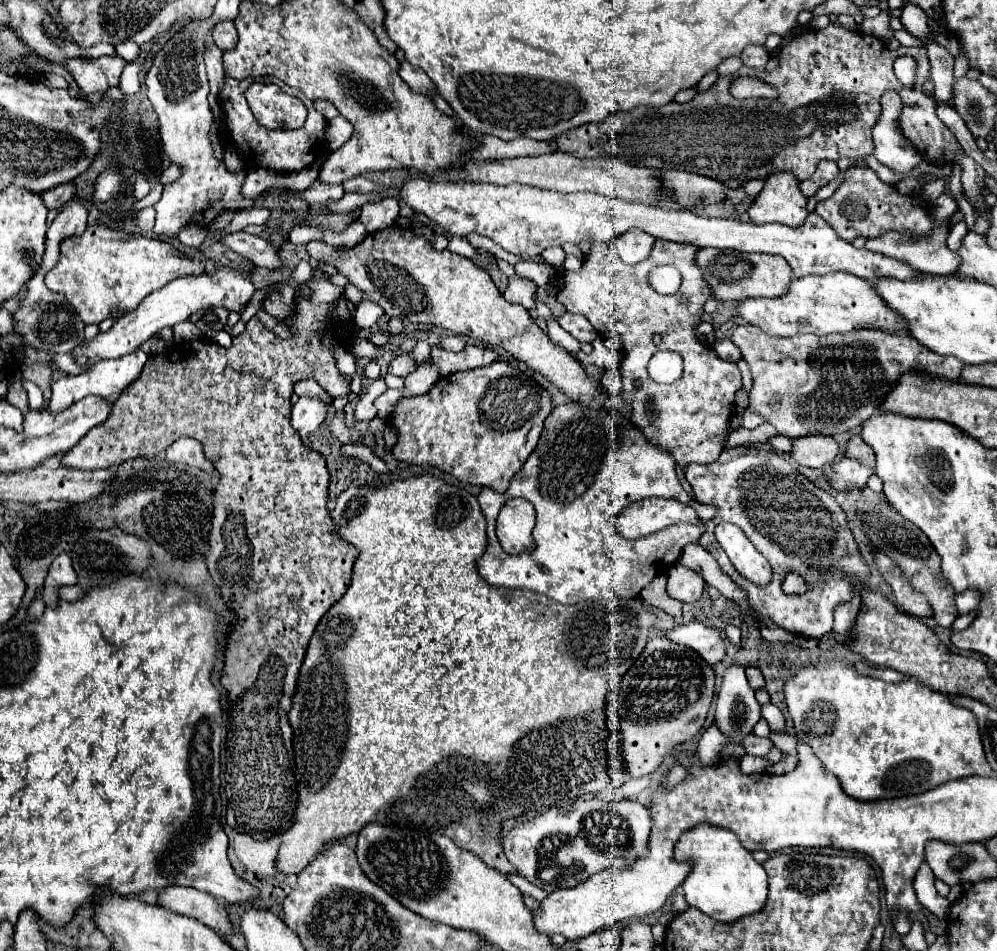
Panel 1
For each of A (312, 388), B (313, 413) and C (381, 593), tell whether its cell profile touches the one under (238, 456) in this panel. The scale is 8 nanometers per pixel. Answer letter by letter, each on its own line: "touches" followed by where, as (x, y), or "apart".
A: touches (317, 383)
B: touches (292, 425)
C: touches (302, 663)

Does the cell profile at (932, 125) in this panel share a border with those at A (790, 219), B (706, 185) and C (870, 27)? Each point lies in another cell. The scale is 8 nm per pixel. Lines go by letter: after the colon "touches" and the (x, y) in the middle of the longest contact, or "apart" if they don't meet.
A: touches (782, 171)
B: touches (700, 174)
C: touches (872, 35)

